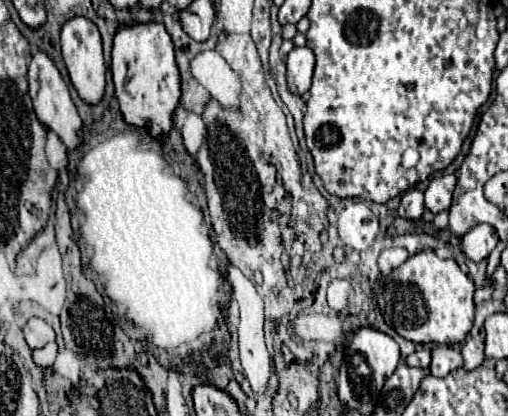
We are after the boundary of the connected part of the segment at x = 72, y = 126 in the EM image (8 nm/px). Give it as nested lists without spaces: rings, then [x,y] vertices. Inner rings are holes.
[[[35,52],[31,58],[31,64],[29,64],[29,96],[33,100],[33,108],[35,108],[39,122],[47,130],[55,132],[61,138],[61,142],[67,146],[67,150],[77,150],[81,146],[77,132],[83,128],[83,122],[69,96],[67,84],[63,82],[63,78],[61,78],[59,70],[55,68],[55,64],[51,62],[51,58],[45,56],[43,52]]]

